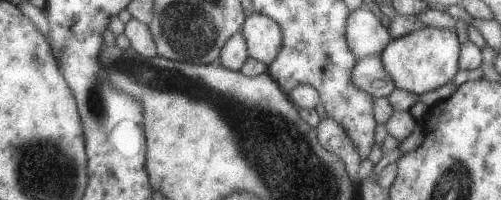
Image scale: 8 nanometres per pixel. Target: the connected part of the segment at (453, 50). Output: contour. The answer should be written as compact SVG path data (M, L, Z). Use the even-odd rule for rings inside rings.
M425 26L414 34L407 34L390 41L380 58L382 58L382 64L386 72L390 74L396 88L408 90L408 92L421 96L454 81L454 76L460 70L461 49L456 33L452 30L440 30L436 27Z

